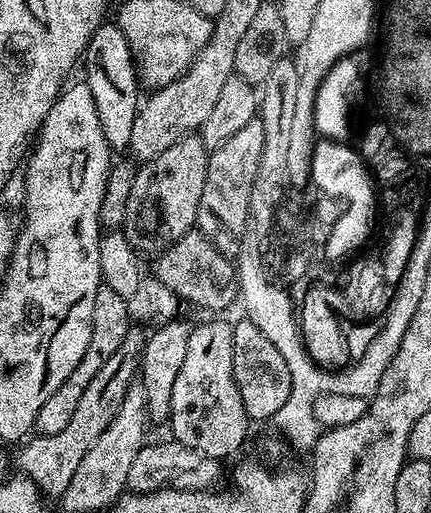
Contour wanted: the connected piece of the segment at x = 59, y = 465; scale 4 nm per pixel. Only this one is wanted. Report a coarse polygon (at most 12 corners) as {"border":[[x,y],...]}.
{"border":[[130,326],[60,433],[17,448],[43,496],[68,489],[139,374],[148,331]]}

